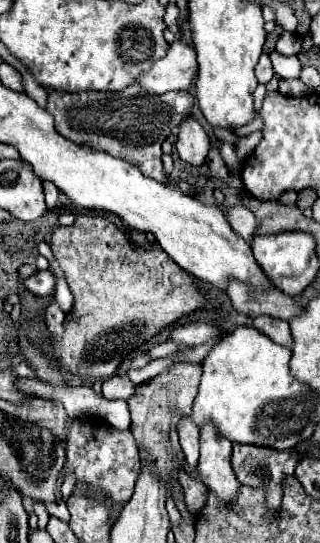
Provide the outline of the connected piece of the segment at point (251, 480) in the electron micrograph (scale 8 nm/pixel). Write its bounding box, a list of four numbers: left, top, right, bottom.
[232,445,300,509]

